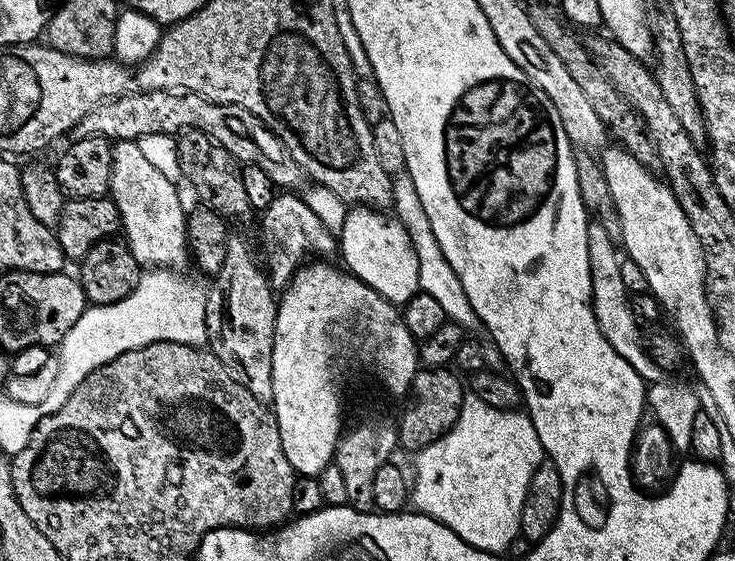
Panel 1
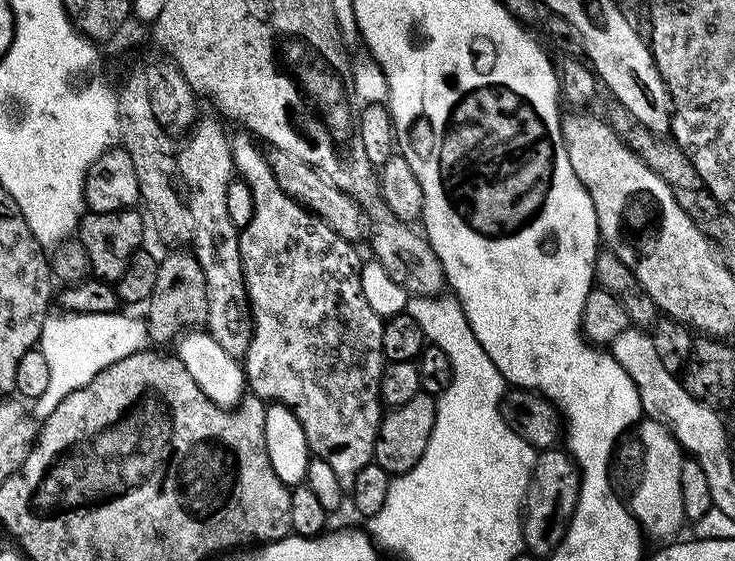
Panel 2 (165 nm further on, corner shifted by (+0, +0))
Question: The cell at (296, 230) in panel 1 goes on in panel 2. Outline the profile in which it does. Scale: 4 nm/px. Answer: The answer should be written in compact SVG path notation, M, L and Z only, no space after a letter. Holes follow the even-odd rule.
M236 131L240 132L232 132L229 142L233 166L250 186L254 198L254 214L250 222L239 229L245 297L250 305L252 326L252 337L242 357L246 388L260 400L286 405L296 415L306 434L309 453L333 468L338 486L348 494L362 466L373 463L374 442L382 415L380 379L386 363L382 350L384 320L370 310L362 294L362 259L356 253L357 245L344 240L315 212L309 212L303 204L290 198L290 194L278 186L267 155L260 153L261 145L247 131Z

